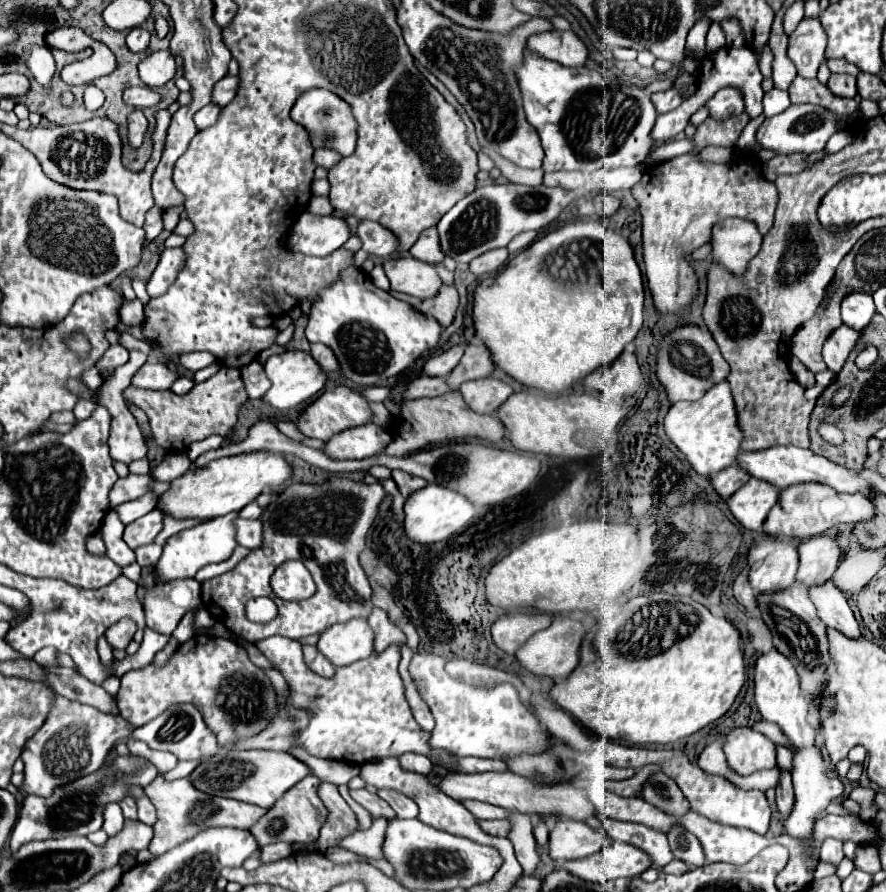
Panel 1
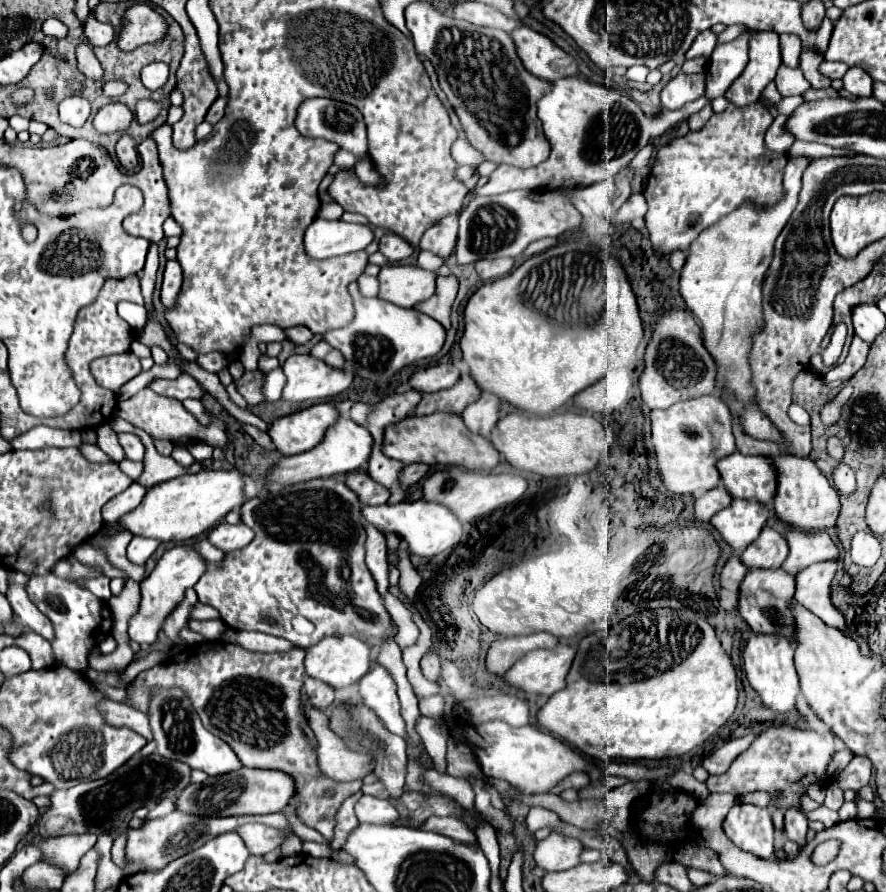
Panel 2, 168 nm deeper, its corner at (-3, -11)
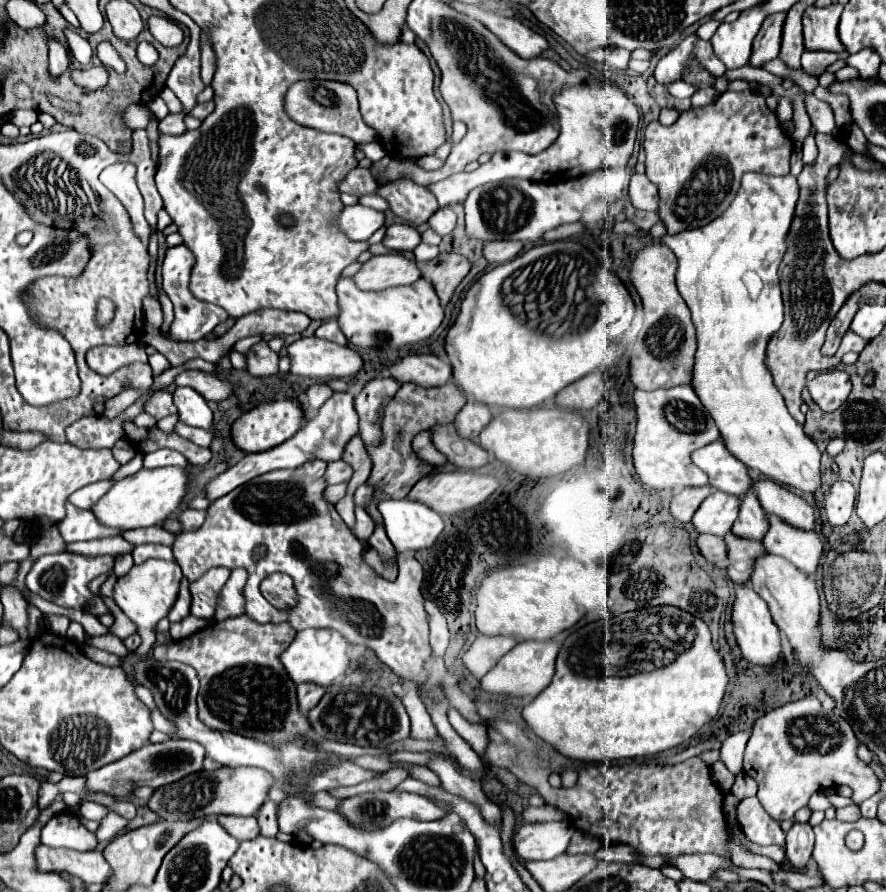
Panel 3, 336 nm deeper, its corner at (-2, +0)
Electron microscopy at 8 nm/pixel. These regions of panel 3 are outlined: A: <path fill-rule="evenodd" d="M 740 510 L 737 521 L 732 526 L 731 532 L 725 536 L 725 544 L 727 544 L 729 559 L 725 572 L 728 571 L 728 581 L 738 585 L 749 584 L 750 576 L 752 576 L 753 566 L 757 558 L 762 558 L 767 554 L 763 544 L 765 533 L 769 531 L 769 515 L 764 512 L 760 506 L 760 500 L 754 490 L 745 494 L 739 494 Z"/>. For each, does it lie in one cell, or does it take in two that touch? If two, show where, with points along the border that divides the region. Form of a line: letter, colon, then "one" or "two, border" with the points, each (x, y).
A: two, border (731, 531), (736, 536), (762, 542)

